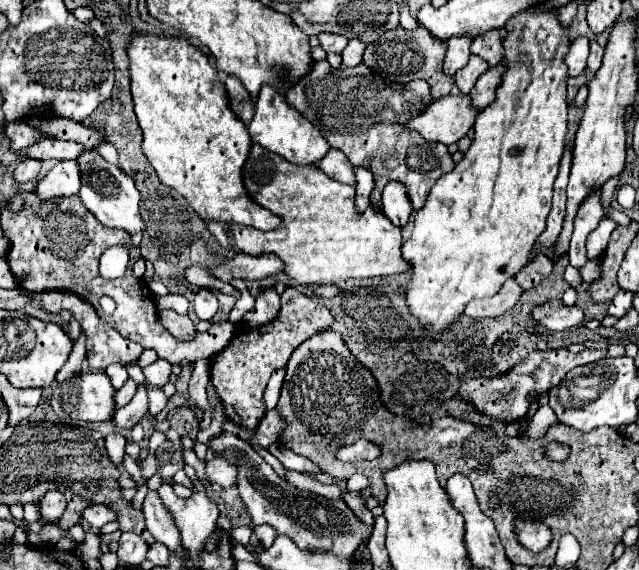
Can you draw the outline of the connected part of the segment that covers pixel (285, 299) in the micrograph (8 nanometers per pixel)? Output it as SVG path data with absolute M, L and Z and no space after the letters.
M286 287L286 291L282 293L282 309L274 321L262 327L248 327L246 323L240 323L230 345L222 353L218 353L210 365L210 379L222 399L226 419L240 427L256 429L266 415L262 395L270 375L288 363L290 355L304 339L312 337L318 327L326 329L330 323L332 315L326 307L322 307L314 299L308 299L304 293L298 293L292 287Z

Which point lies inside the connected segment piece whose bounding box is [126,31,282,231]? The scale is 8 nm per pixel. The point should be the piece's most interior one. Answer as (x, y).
(197, 147)

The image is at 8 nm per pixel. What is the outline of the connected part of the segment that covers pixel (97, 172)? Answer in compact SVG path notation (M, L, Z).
M86 149L76 159L76 163L80 167L80 181L82 181L76 195L80 197L84 207L106 227L122 227L128 233L142 233L144 231L144 221L138 213L140 193L134 185L132 177L128 177L116 165L110 165L108 161L104 161L96 151Z

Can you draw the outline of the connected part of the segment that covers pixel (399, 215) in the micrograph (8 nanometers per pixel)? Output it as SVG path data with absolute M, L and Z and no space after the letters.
M388 183L384 193L382 193L382 213L398 227L406 227L410 213L412 213L412 205L408 201L406 189L400 183Z

